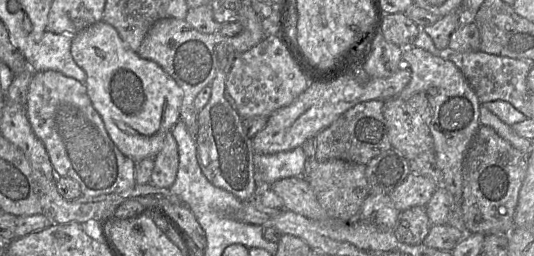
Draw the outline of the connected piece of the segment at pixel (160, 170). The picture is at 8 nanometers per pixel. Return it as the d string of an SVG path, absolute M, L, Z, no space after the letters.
M168 132L160 152L154 157L154 169L151 184L158 188L170 188L176 180L179 167L178 145L172 134Z

